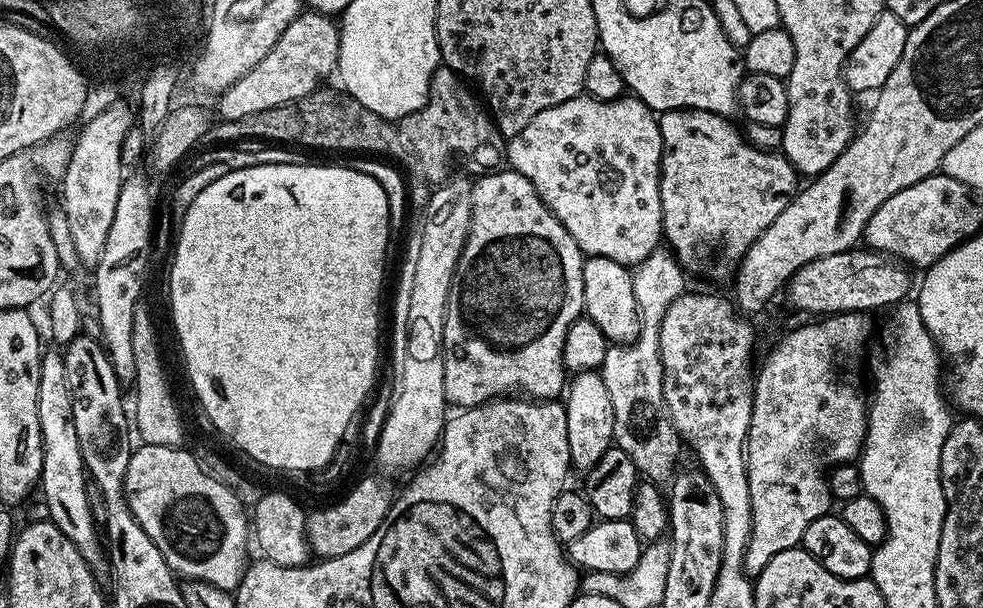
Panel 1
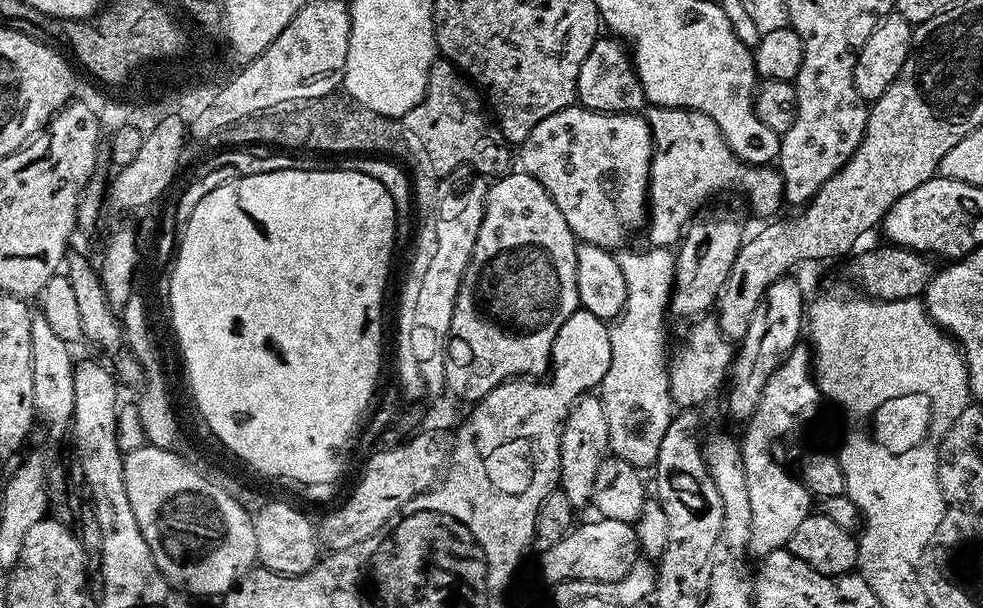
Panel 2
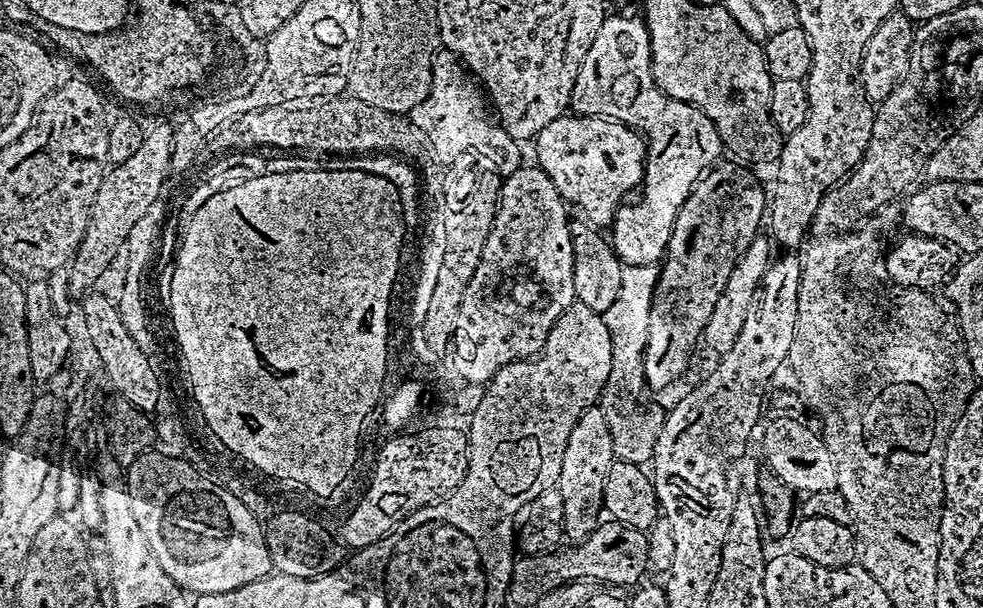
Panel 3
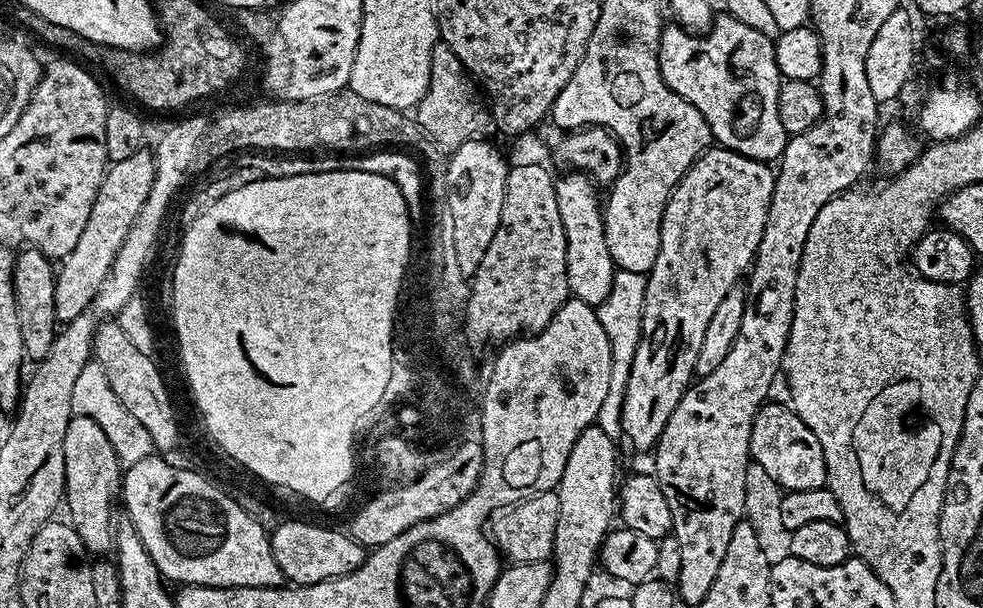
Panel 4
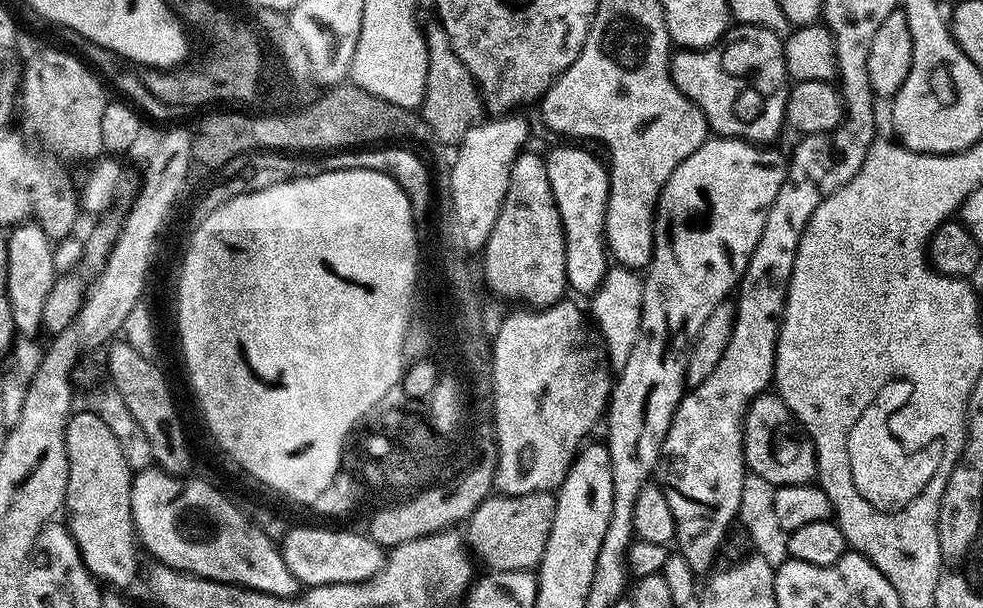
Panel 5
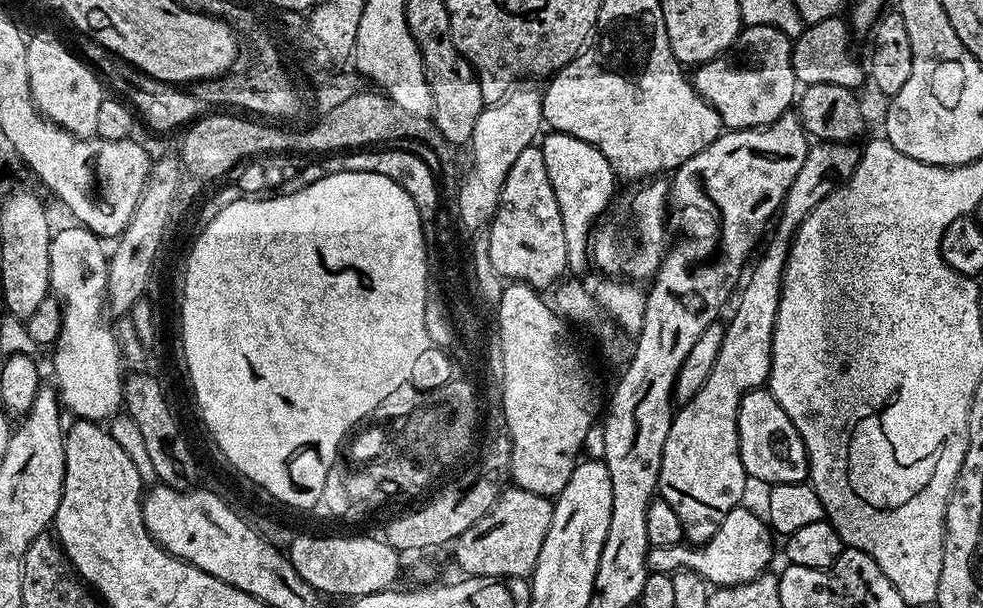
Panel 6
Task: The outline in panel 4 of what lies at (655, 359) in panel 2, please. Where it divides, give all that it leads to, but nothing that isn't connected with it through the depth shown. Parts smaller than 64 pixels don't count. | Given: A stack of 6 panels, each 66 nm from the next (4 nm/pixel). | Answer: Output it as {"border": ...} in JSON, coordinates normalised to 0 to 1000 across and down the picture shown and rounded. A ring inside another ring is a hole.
{"border":[[[628,444],[625,451],[625,464],[621,470],[621,484],[616,484],[611,500],[605,502],[608,530],[612,530],[612,543],[616,543],[616,556],[621,556],[621,582],[623,584],[621,641],[616,641],[616,656],[612,660],[612,674],[606,683],[606,697],[625,725],[630,725],[635,711],[633,661],[637,628],[641,622],[641,602],[645,602],[645,582],[649,576],[649,563],[652,556],[651,538],[655,515],[658,462],[659,456],[656,449]]]}

